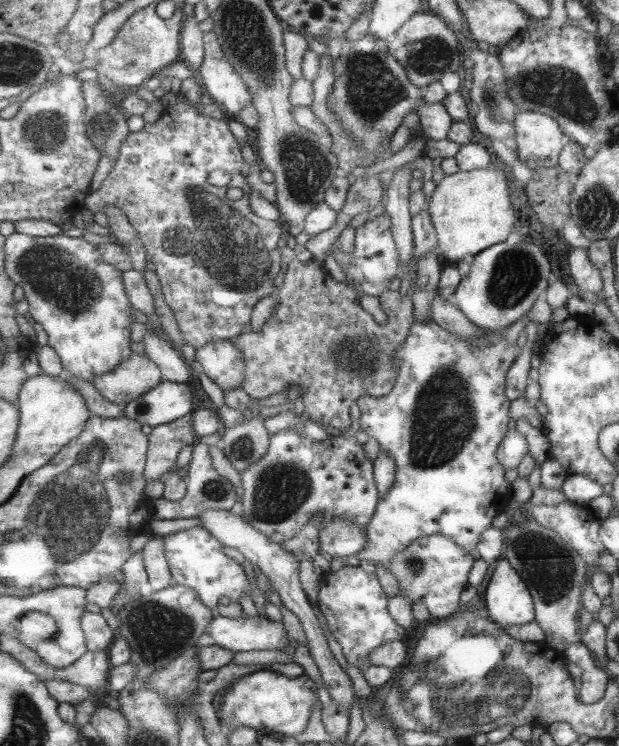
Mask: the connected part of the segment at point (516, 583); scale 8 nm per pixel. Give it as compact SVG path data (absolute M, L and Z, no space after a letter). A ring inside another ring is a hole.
M502 557L498 561L498 565L492 578L486 588L486 611L490 613L490 620L494 621L500 628L506 628L508 625L528 624L535 620L534 601L528 586L523 582L521 576L512 568L510 561L506 557Z

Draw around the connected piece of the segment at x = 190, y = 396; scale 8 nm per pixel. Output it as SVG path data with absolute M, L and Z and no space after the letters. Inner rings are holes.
M165 380L153 391L126 405L126 417L156 428L186 416L194 408L196 398L189 382Z

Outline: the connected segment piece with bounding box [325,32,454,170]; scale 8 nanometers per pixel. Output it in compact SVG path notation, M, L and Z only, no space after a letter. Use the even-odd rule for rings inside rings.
M371 32L356 42L344 37L326 38L329 54L336 60L336 87L330 96L329 104L342 120L346 132L358 140L358 144L368 150L366 157L360 159L361 170L370 168L370 160L380 158L384 146L392 142L398 128L404 124L406 116L418 110L425 135L430 139L444 140L453 123L453 118L448 114L446 106L441 102L428 104L422 97L422 89L414 84L409 72L394 56L390 42L378 38Z

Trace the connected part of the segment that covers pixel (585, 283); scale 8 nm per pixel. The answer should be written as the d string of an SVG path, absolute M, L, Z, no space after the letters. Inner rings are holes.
M574 247L571 250L568 260L570 260L570 268L572 268L572 278L579 287L580 294L583 295L586 291L597 294L602 291L602 275L588 259L588 251L580 247Z

